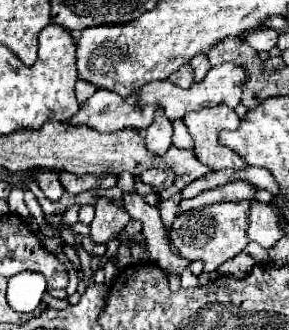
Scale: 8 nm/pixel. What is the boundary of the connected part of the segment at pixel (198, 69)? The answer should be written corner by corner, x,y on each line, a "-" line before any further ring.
203,53
191,59
191,67
193,67
195,81
201,81
201,79
207,75
207,71
211,69
211,67
209,67
209,61
207,61
207,55
203,55

